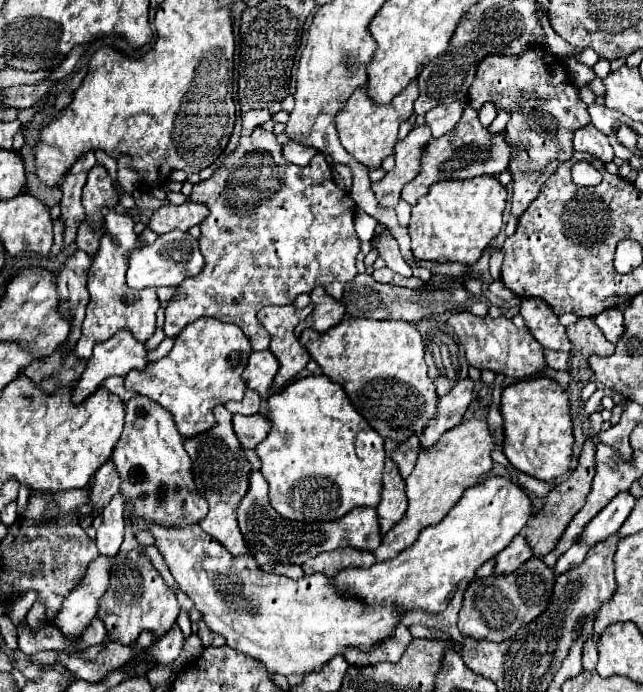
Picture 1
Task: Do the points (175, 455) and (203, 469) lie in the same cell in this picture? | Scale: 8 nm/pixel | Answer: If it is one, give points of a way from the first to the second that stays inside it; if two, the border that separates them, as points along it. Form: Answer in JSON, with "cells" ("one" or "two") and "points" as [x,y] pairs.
{"cells":"two","points":[[184,437],[183,445],[188,456],[191,458],[191,471],[193,472],[197,493],[206,500],[209,506],[206,517],[202,518],[199,523]]}

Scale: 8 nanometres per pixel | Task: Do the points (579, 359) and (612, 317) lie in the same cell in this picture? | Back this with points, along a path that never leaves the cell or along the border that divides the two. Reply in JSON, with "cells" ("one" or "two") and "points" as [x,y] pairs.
{"cells":"two","points":[[594,317],[594,320],[596,321],[598,328],[602,330],[604,336],[606,336],[606,338],[612,344],[615,345]]}

